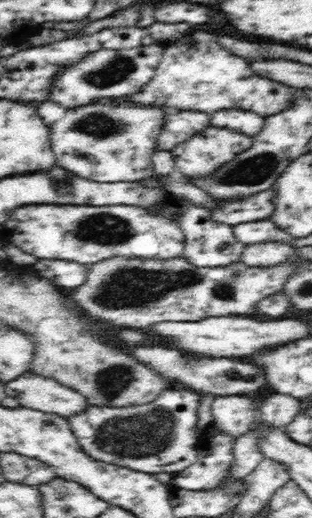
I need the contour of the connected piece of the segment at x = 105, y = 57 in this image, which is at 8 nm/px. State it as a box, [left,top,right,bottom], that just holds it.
[49,44,165,109]

